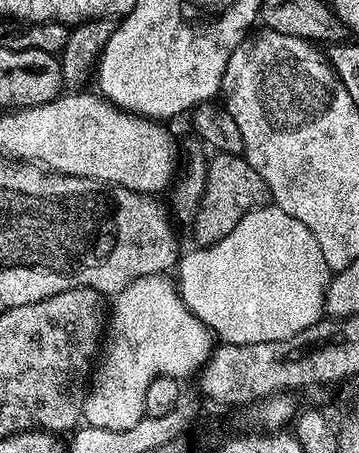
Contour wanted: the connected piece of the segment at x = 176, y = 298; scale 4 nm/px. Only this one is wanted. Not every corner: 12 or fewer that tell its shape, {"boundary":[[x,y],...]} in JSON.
{"boundary":[[177,281],[115,293],[82,420],[130,430],[159,376],[195,377],[214,336]]}

